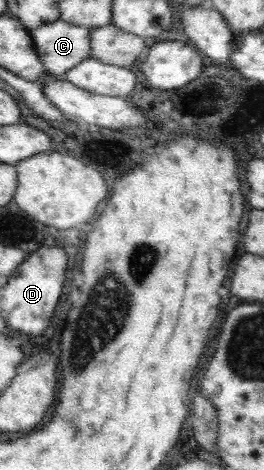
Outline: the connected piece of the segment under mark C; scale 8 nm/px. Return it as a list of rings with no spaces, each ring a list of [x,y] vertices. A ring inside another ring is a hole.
[[[58,18],[54,22],[47,22],[29,30],[29,34],[43,66],[49,74],[56,77],[64,75],[79,62],[91,57],[90,30],[83,26],[76,26]]]

